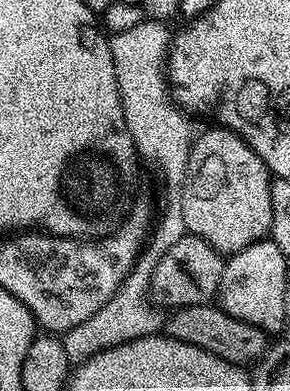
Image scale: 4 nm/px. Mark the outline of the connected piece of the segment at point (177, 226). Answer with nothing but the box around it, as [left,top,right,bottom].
[63,20,195,364]

